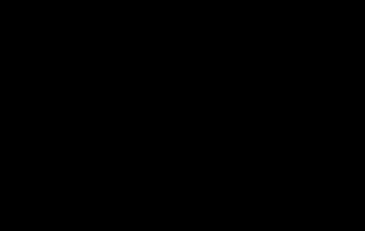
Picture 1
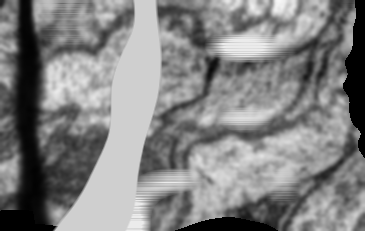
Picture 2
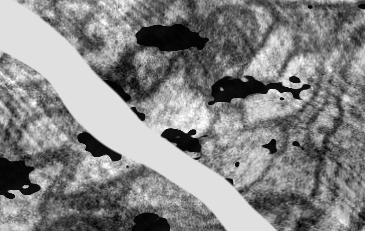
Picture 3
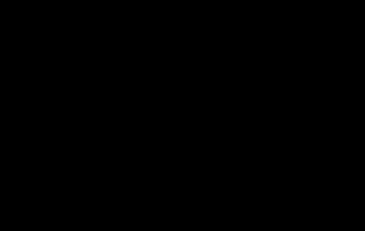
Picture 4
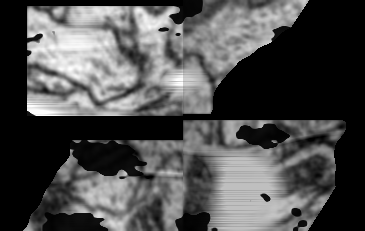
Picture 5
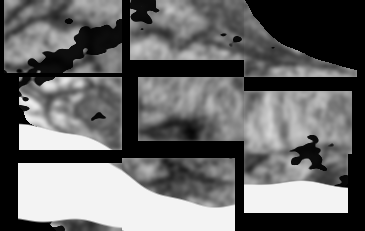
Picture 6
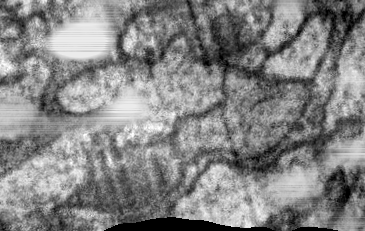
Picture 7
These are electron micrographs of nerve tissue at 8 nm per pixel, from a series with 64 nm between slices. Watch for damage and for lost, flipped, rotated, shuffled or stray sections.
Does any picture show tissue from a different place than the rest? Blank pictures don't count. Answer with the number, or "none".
5

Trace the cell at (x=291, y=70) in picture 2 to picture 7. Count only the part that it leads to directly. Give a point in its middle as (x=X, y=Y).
(x=251, y=121)

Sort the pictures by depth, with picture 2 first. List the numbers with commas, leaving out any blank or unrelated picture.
2, 7, 6, 3

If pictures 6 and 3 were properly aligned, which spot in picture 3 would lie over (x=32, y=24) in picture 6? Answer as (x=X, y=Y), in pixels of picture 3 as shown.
(x=312, y=96)

